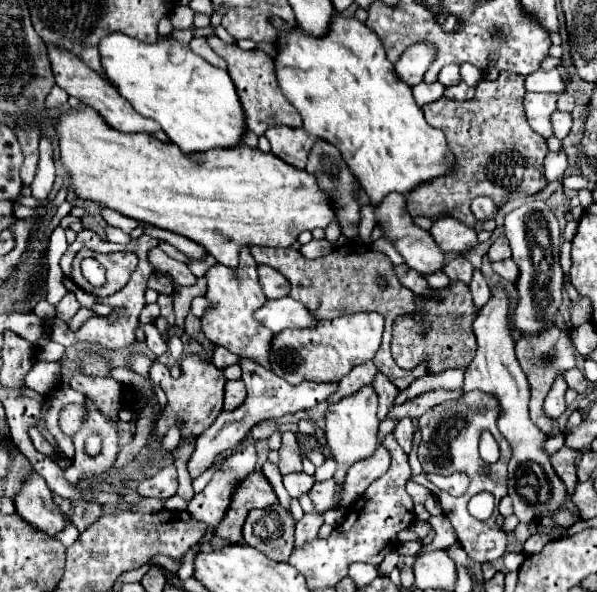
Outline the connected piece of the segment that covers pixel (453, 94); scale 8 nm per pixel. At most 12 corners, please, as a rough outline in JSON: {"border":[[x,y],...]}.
{"border":[[463,80],[445,88],[451,100],[469,100],[475,94],[475,86],[467,86]]}

